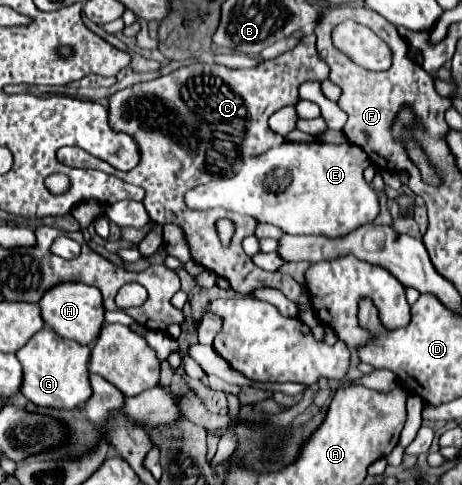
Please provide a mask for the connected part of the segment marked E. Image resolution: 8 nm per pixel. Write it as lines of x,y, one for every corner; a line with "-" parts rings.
284,142
280,146
270,148
268,152
246,160
242,170
230,180
212,180
210,184
200,184
186,192
184,200
190,210
208,210
208,208
226,208
238,214
254,216
258,222
270,222
282,228
286,234
324,234
330,238
344,236
350,230
372,222
378,214
378,194
364,180
362,172
370,166
370,160
362,148
344,142
344,144
328,144
328,142

